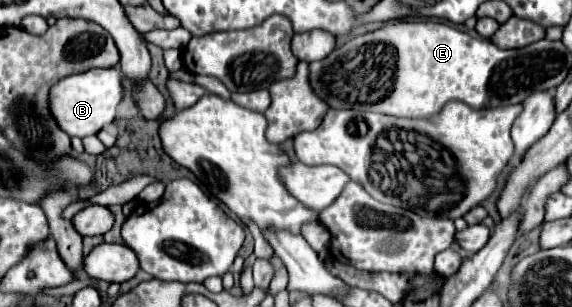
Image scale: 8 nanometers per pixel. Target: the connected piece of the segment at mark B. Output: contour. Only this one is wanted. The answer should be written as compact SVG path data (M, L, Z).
M116 67L88 69L84 73L70 75L56 83L56 87L52 87L52 111L60 127L64 127L64 131L68 131L70 137L82 139L88 135L96 135L104 125L116 119L116 109L122 97L124 97L122 73Z

